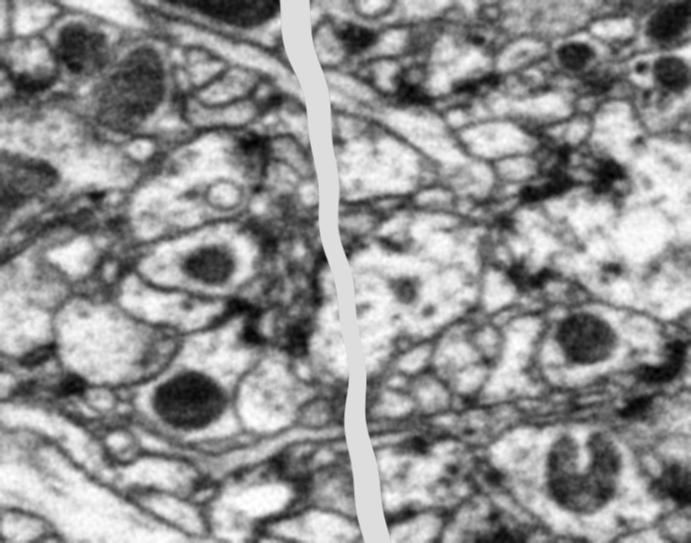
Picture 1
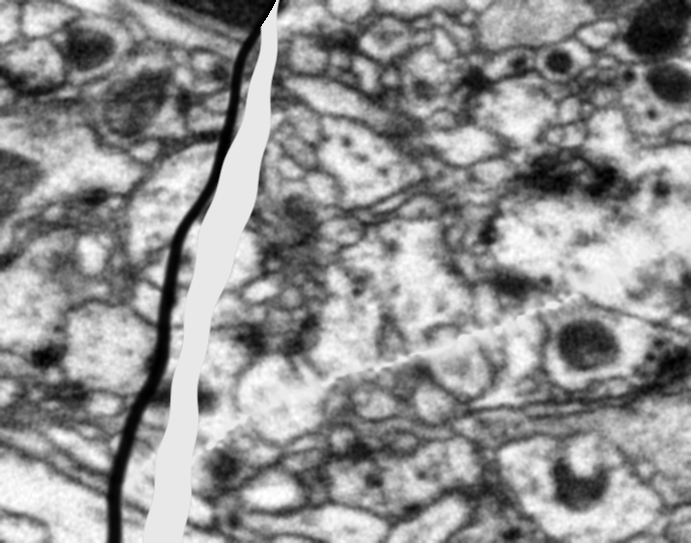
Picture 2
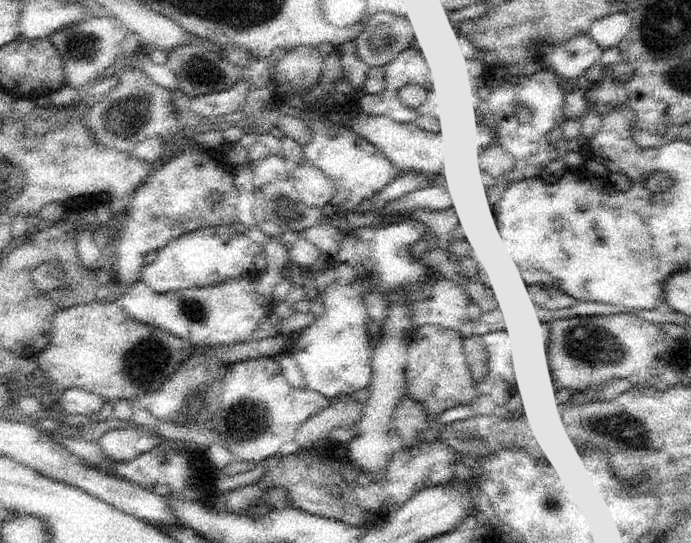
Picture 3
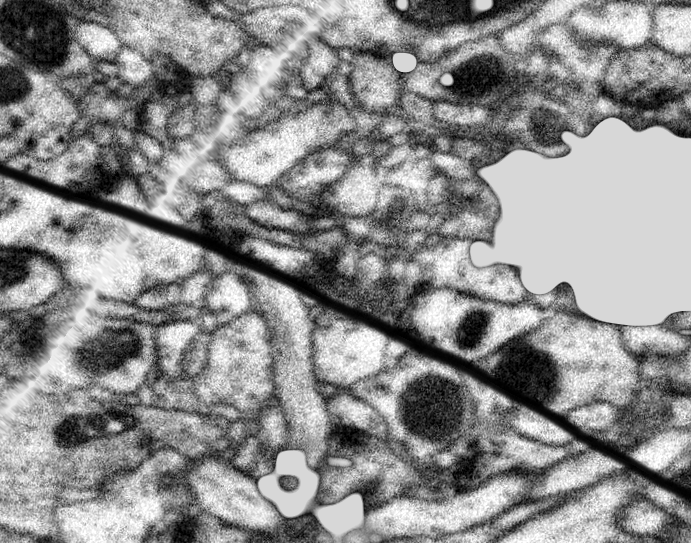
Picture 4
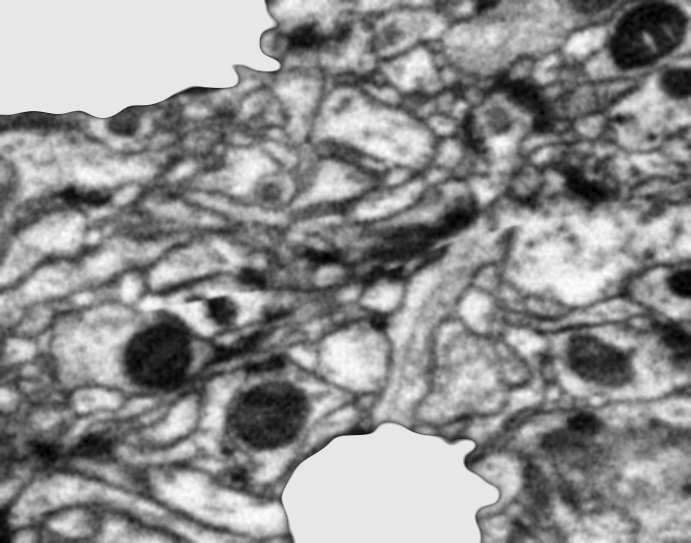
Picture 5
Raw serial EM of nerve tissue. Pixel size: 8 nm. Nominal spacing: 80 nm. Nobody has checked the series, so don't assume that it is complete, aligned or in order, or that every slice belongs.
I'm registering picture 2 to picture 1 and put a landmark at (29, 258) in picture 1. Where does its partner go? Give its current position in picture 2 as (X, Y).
(36, 259)

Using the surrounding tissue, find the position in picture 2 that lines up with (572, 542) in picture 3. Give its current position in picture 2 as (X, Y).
(594, 537)

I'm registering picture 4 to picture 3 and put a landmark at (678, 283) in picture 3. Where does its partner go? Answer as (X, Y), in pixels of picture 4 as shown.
(35, 270)

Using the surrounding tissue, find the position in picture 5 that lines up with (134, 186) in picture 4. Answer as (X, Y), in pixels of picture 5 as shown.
(545, 178)

